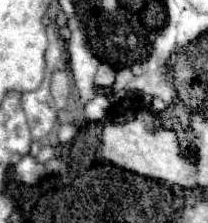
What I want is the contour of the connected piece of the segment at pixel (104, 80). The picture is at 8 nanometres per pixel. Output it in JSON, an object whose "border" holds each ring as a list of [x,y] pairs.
{"border":[[[100,61],[98,71],[96,71],[96,85],[98,87],[112,87],[114,85],[114,75],[116,75],[116,71],[108,63]]]}

